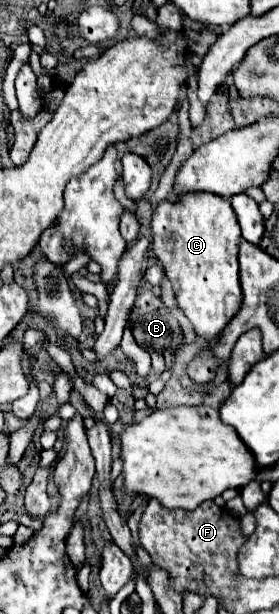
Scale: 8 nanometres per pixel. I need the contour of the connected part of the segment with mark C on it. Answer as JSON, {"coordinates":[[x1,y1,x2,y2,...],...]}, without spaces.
{"coordinates":[[201,193,201,197,185,197,177,203,161,201,151,219,151,237,151,251,165,265,179,309,191,321,195,333,207,345,215,345,243,303,237,261,241,229,229,199]]}

